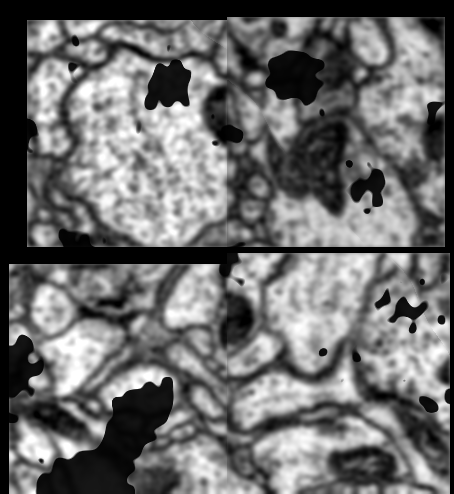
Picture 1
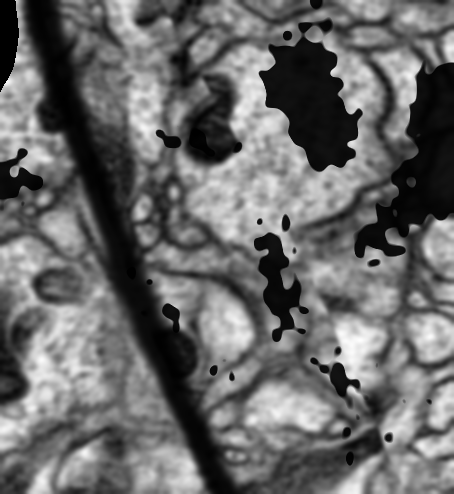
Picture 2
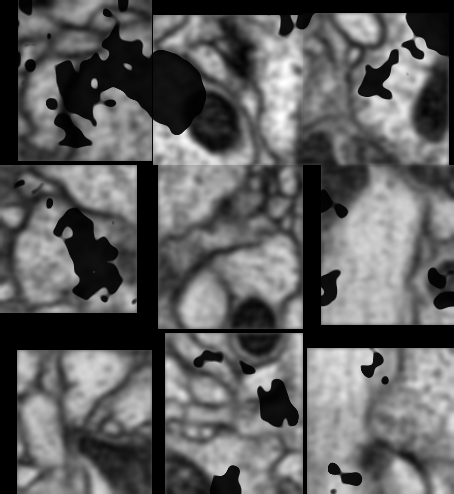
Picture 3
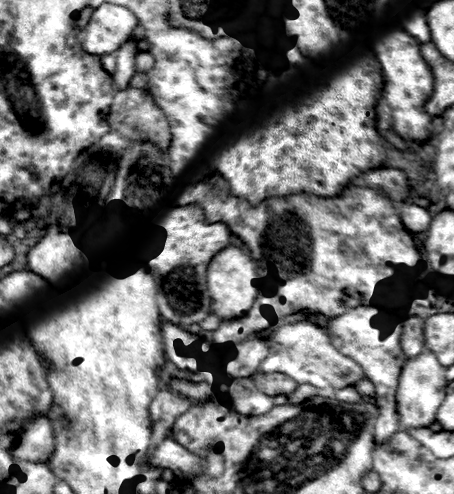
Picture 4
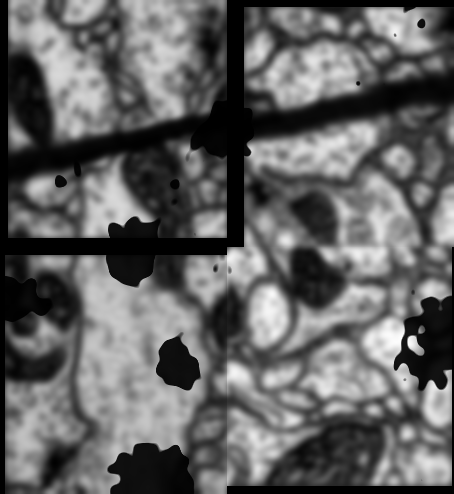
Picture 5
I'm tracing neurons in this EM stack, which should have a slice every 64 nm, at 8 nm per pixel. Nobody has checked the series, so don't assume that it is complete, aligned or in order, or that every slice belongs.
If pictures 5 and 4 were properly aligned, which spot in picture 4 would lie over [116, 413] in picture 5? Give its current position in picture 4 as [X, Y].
[76, 380]

